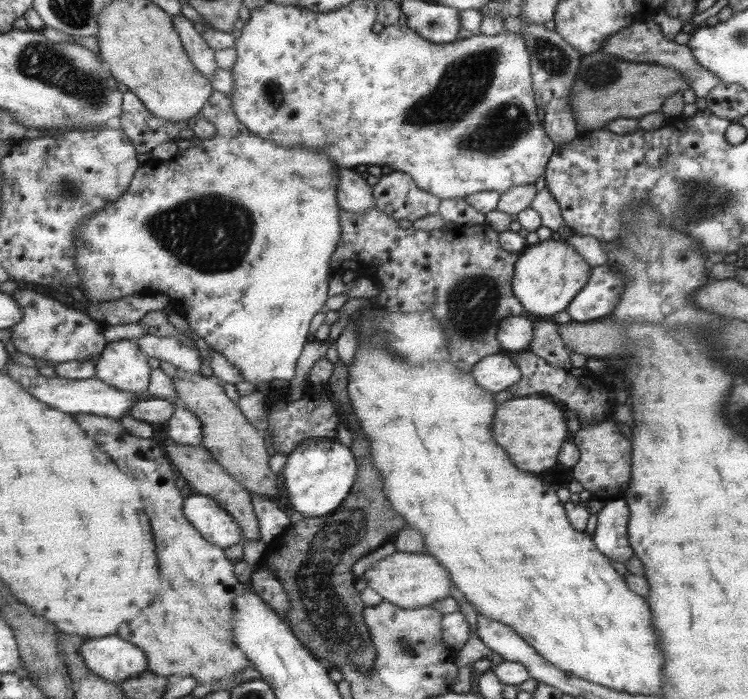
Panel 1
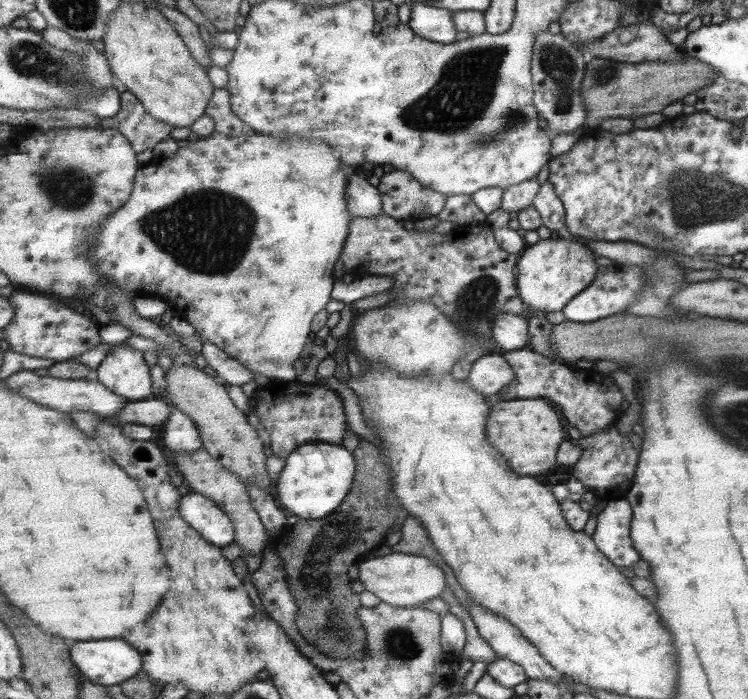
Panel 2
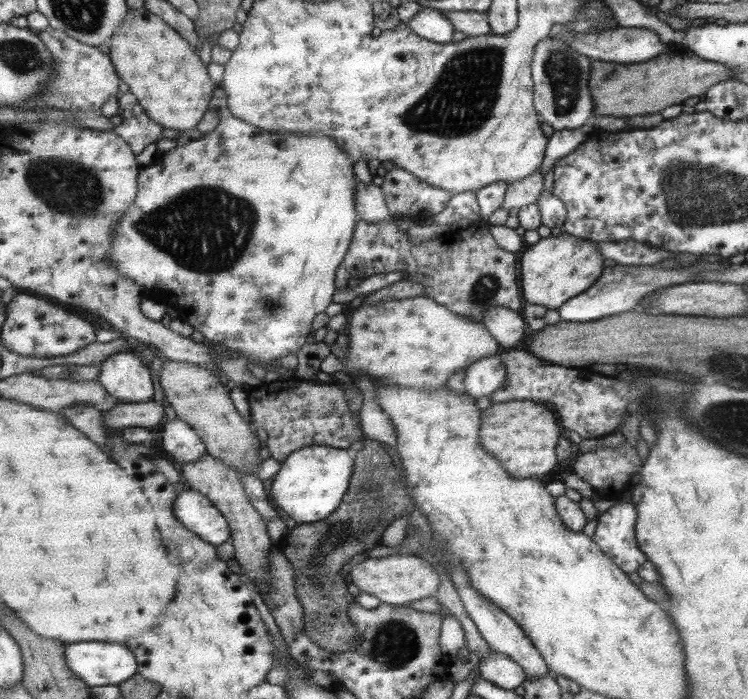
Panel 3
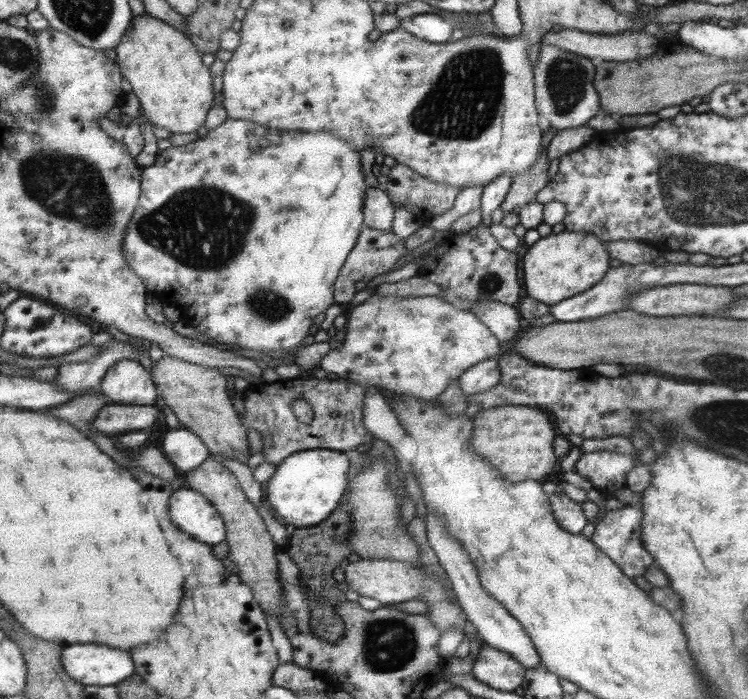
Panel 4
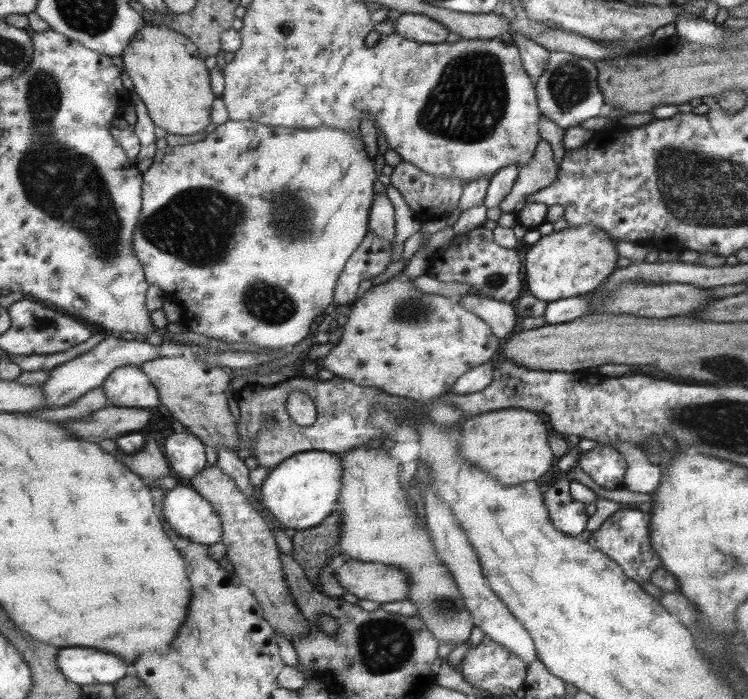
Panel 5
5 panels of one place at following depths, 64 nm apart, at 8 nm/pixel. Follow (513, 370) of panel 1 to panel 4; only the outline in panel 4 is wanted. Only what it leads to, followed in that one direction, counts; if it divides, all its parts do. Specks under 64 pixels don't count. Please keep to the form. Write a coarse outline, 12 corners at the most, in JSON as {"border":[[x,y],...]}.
{"border":[[482,360],[457,379],[467,396],[500,382],[498,361]]}

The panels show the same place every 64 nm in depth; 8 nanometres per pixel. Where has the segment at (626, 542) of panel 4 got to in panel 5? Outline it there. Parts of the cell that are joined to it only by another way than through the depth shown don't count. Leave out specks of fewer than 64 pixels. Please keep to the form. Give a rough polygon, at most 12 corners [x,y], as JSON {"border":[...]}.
{"border":[[643,507],[611,513],[587,542],[637,584],[661,564]]}

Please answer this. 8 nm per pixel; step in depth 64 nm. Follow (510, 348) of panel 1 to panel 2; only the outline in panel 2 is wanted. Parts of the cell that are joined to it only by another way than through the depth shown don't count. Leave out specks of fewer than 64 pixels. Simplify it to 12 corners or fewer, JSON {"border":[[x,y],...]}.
{"border":[[500,312],[491,339],[502,352],[528,347],[528,323]]}

